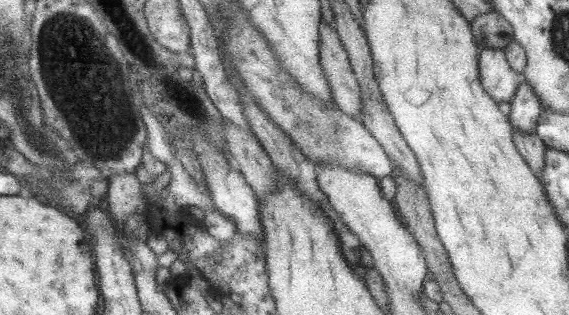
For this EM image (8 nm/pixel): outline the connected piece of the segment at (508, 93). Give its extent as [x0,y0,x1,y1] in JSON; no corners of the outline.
[478,49,521,103]

